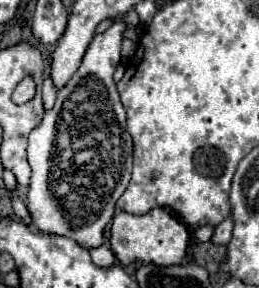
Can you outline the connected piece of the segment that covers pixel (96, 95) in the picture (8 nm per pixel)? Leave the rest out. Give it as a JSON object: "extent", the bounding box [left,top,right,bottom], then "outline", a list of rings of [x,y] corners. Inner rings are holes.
{"extent":[27,20,133,248],"outline":[[[115,20],[111,28],[103,34],[97,34],[89,44],[79,70],[67,82],[65,88],[57,92],[57,102],[51,112],[45,112],[43,122],[29,136],[29,164],[33,168],[29,184],[27,208],[33,218],[33,224],[45,234],[59,234],[73,238],[85,248],[97,248],[103,244],[105,226],[113,218],[115,202],[125,192],[131,180],[131,162],[133,162],[133,142],[125,126],[125,108],[119,100],[113,72],[119,64],[119,50],[123,42],[125,22]]]}

